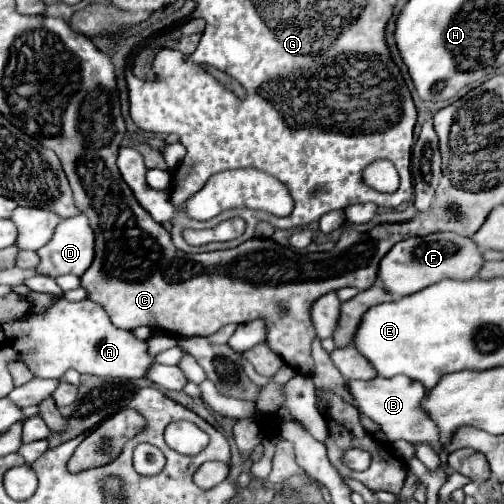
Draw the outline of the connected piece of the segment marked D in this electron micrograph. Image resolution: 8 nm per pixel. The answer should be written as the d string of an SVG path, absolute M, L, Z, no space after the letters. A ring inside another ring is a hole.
M84 214L72 220L62 220L52 240L38 250L40 264L36 272L42 276L58 278L62 274L82 276L94 258L94 232Z

